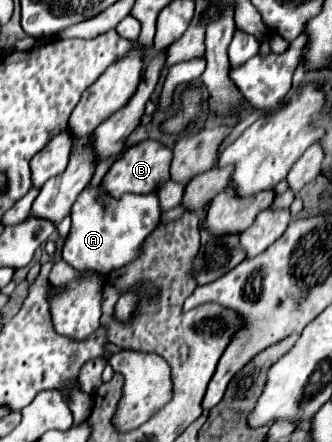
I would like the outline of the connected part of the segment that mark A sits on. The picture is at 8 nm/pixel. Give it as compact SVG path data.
M88 187L76 197L70 215L72 229L66 239L62 259L78 271L92 269L108 275L112 269L122 269L140 257L142 243L158 227L162 209L156 191L112 199L110 195L102 193L100 187Z

